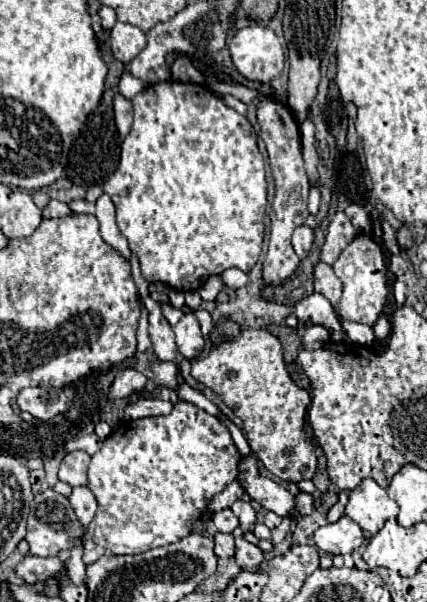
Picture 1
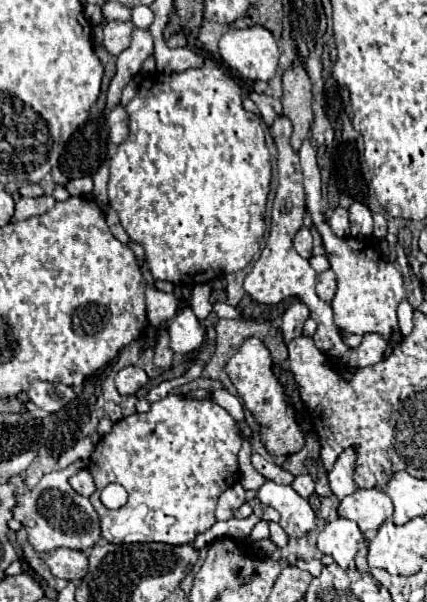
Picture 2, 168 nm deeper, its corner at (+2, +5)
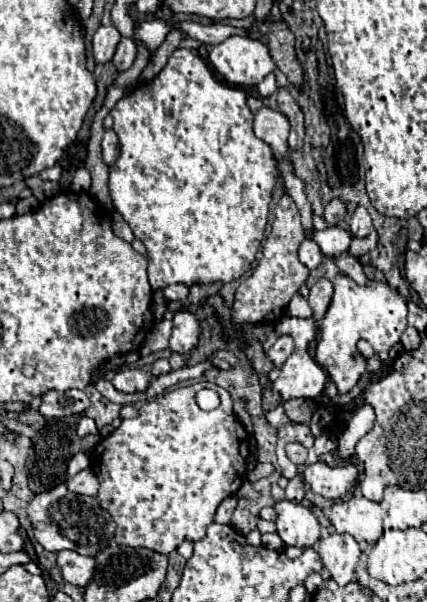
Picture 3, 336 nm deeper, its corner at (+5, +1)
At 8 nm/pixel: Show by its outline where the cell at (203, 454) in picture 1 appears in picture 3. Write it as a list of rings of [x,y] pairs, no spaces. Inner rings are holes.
[[[199,382],[185,388],[169,390],[139,408],[139,416],[123,420],[121,426],[103,438],[93,448],[91,470],[97,474],[101,488],[97,500],[115,522],[115,542],[131,548],[149,548],[161,554],[171,554],[185,540],[205,538],[207,526],[213,522],[215,510],[223,498],[233,496],[247,476],[249,438],[243,424],[233,412],[233,400],[227,390],[213,382]],[[201,388],[211,388],[219,394],[219,408],[205,412],[197,406],[195,394]]]

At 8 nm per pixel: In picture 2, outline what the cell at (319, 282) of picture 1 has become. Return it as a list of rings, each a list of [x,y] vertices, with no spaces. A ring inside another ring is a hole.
[[[326,270],[322,274],[318,274],[318,282],[316,282],[316,294],[320,300],[330,302],[336,294],[336,276],[332,270]]]

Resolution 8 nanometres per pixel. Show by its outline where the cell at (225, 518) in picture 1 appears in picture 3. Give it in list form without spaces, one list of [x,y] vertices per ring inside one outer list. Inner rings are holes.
[[[229,496],[229,498],[225,498],[221,504],[219,504],[219,508],[217,508],[217,514],[215,514],[215,520],[219,522],[219,524],[229,524],[229,520],[231,520],[231,514],[233,514],[233,510],[237,508],[237,498],[235,496]]]

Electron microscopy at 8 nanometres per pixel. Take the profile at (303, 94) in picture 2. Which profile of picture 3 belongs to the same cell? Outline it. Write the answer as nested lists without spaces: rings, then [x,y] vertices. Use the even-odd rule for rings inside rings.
[[[279,88],[277,94],[277,102],[279,102],[279,110],[289,118],[291,122],[291,134],[289,134],[289,148],[291,150],[299,150],[303,146],[303,136],[305,136],[305,114],[301,110],[301,106],[297,104],[297,100],[291,96],[291,92],[287,88]]]

